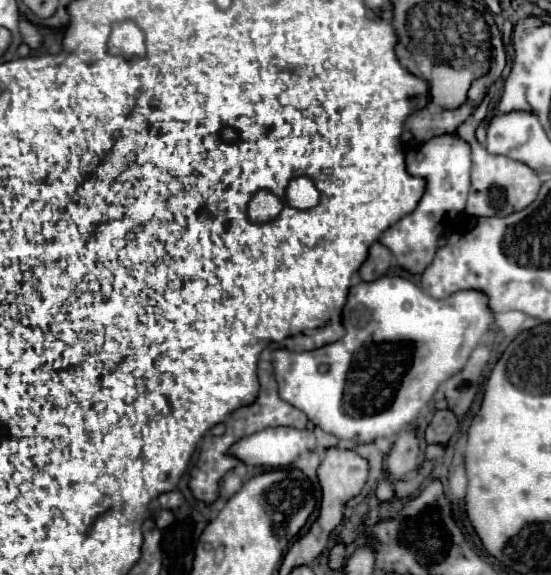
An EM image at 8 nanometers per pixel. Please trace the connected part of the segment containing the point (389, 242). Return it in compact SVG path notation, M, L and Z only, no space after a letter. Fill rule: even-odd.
M435 137L423 143L411 161L405 161L405 169L409 175L425 179L425 193L415 211L387 229L379 241L393 251L399 267L411 273L421 273L433 261L437 239L445 231L447 223L451 223L465 209L471 187L471 149L459 137Z

